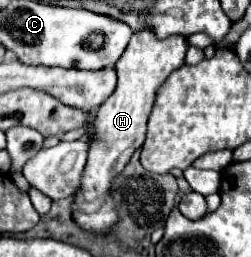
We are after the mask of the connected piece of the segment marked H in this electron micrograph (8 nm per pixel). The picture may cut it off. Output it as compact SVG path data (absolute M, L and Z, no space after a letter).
M142 28L132 34L130 44L116 62L118 84L112 96L98 108L96 116L96 138L90 140L90 156L82 176L82 188L74 200L72 216L84 230L106 232L116 222L116 210L108 188L112 178L128 164L132 152L144 144L146 122L154 106L158 88L166 82L170 72L184 64L188 42L184 36L168 36L160 40L152 28Z

